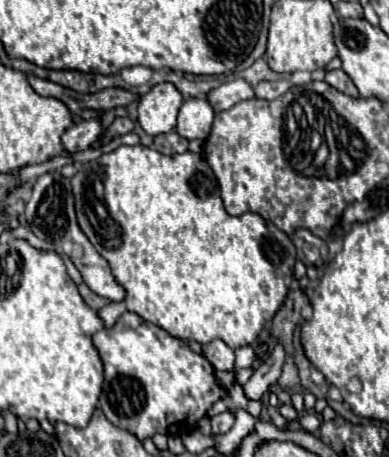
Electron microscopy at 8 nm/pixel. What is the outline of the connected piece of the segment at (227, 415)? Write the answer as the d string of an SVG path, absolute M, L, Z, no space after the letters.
M223 412L223 414L217 414L211 418L211 428L213 428L213 434L225 434L229 432L229 428L233 426L235 418L231 412Z

